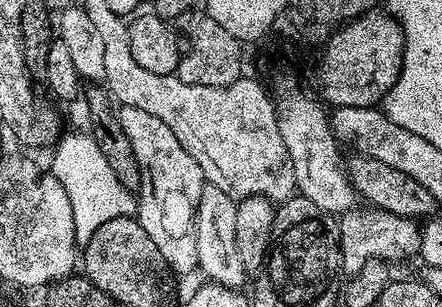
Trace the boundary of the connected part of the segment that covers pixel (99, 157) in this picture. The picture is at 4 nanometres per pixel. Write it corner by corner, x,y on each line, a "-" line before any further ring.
65,134
53,151
52,173
56,177
56,181
60,181
60,185
64,185
64,191
68,193
68,201
72,201
75,243
85,245
92,237
92,233
96,229
100,229
100,225
104,225
106,221
135,214
135,192
124,186
120,177
116,177
116,173
112,173
112,165
108,165
108,157
104,157
104,153
100,153
100,145
96,145
93,134

